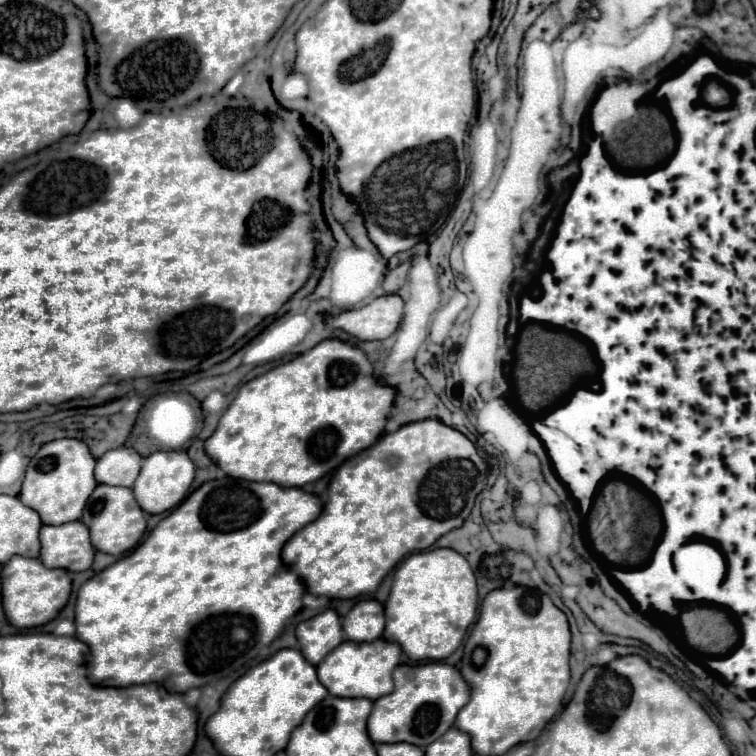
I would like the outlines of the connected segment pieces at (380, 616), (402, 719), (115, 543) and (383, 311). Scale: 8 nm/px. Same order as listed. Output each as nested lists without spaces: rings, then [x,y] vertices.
[[[364,599],[342,619],[344,633],[350,641],[364,643],[380,639],[384,631],[384,607],[376,599]]]
[[[426,663],[426,665],[398,665],[394,669],[394,691],[374,701],[372,713],[368,717],[368,737],[372,743],[412,743],[426,747],[440,739],[456,719],[456,713],[468,703],[468,685],[460,677],[460,671],[446,663]]]
[[[98,485],[82,513],[80,519],[90,529],[90,541],[96,551],[110,553],[110,555],[122,555],[136,547],[136,543],[142,539],[146,531],[146,519],[144,511],[136,505],[136,499],[132,497],[132,489],[128,487],[110,487],[110,485]]]
[[[384,295],[358,309],[340,311],[336,315],[326,313],[324,323],[330,329],[346,331],[360,341],[380,341],[388,339],[398,329],[402,307],[404,301],[398,295]]]

